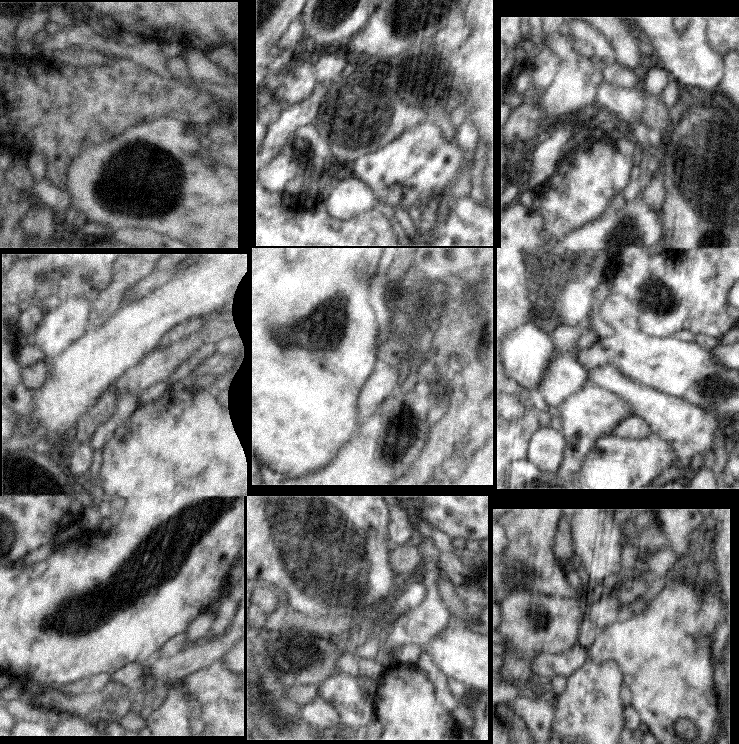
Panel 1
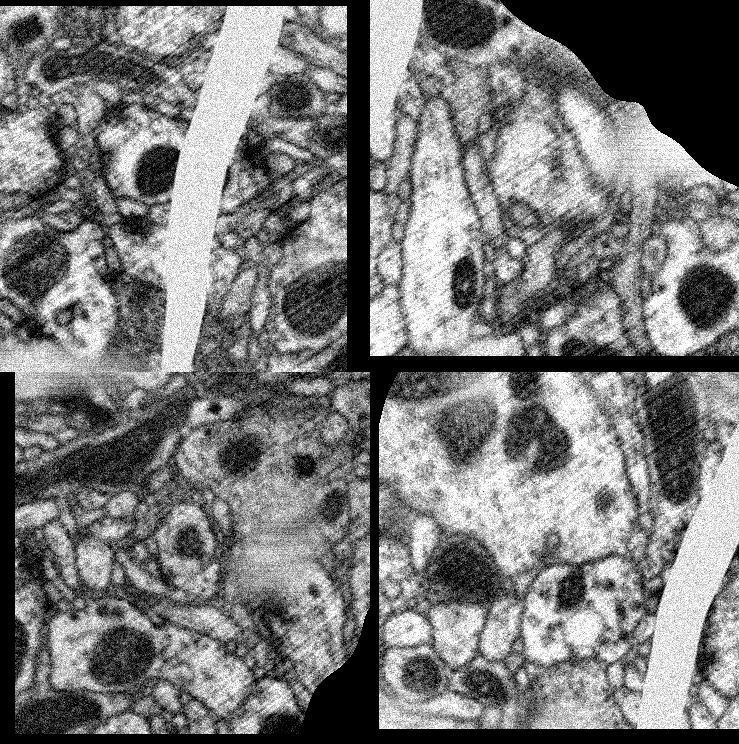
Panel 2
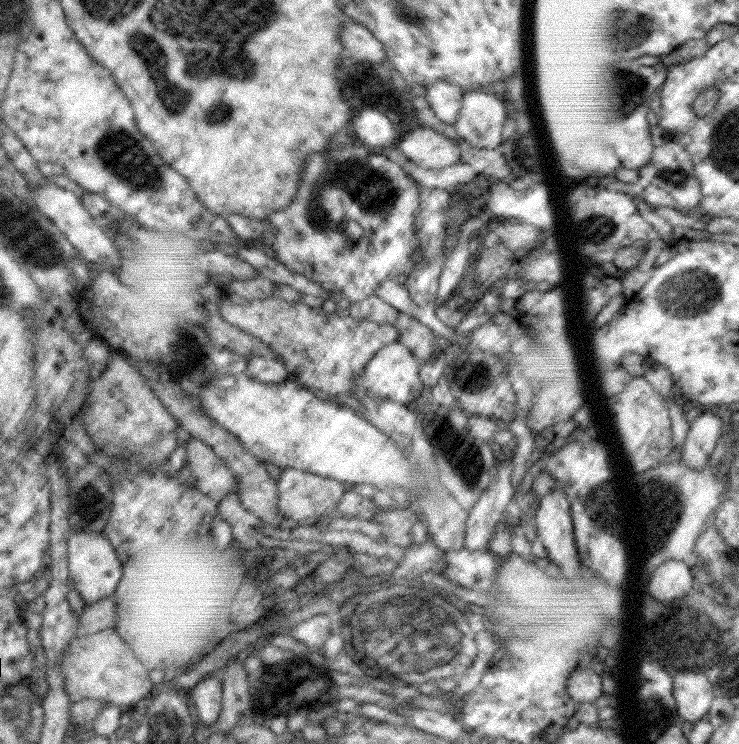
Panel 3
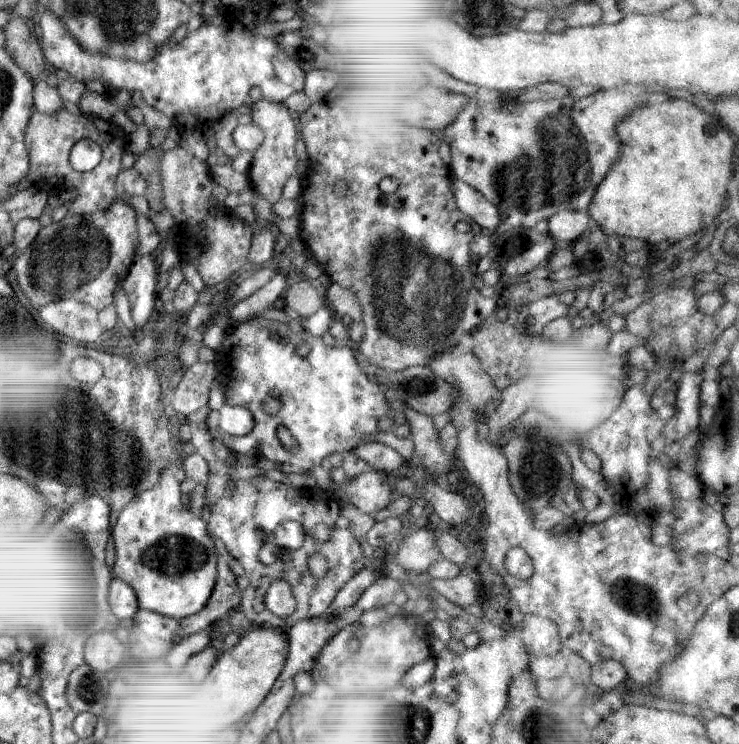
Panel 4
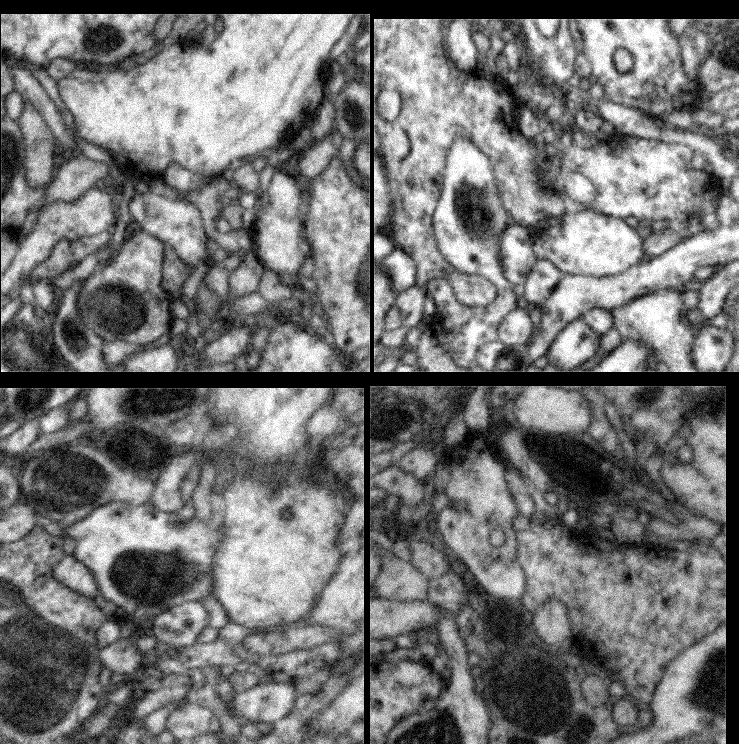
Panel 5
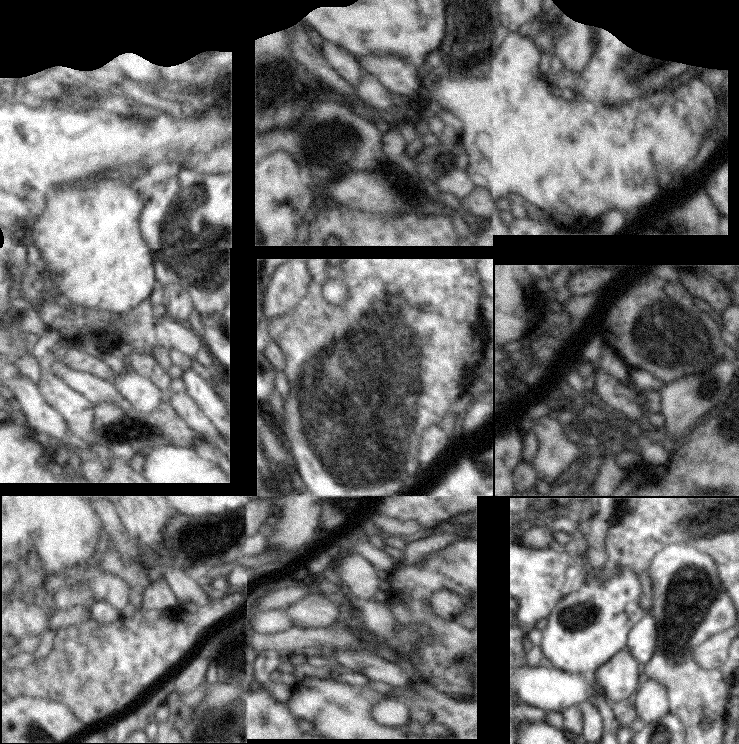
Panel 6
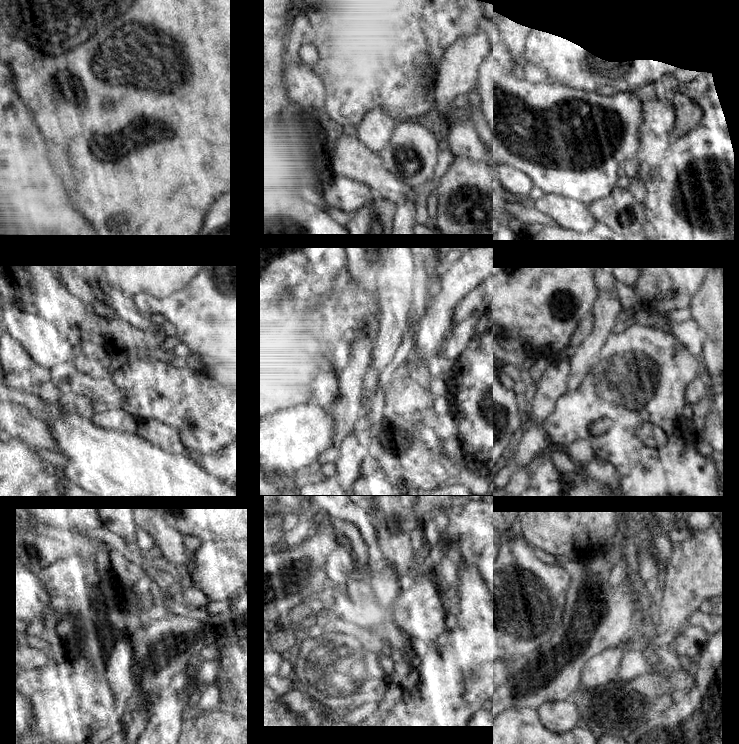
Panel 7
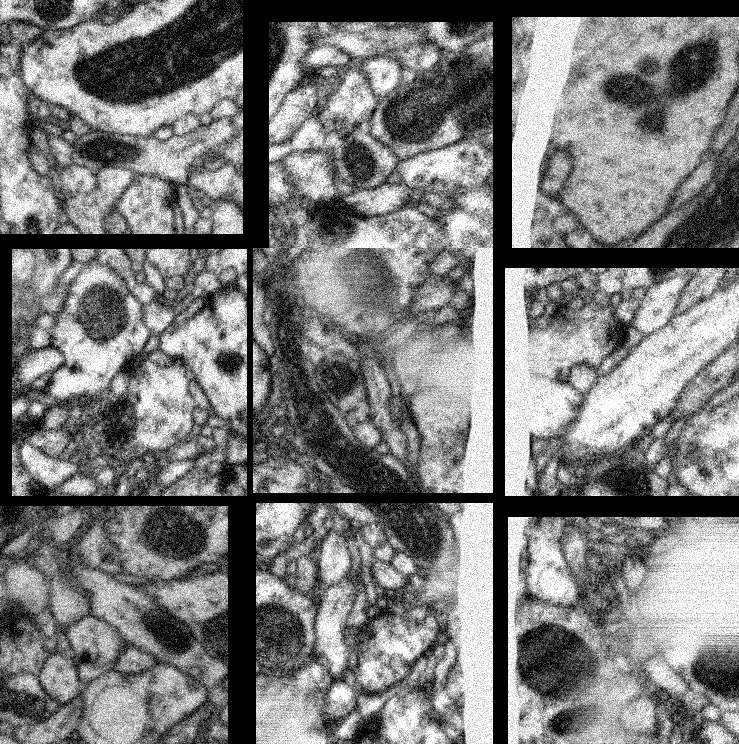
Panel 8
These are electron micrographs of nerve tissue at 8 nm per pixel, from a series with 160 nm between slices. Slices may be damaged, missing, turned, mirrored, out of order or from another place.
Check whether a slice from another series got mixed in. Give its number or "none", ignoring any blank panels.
none

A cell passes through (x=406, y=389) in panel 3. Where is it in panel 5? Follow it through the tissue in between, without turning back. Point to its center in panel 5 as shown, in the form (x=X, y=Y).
(x=541, y=408)

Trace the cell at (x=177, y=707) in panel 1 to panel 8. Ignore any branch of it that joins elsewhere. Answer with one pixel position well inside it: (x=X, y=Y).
(x=230, y=226)

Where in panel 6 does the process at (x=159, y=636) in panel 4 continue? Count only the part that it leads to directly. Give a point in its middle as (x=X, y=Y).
(x=619, y=676)

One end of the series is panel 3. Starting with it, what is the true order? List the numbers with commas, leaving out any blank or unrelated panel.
3, 7, 2, 8, 1, 5, 6, 4

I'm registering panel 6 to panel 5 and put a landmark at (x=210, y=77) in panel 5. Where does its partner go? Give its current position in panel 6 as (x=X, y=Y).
(x=564, y=119)

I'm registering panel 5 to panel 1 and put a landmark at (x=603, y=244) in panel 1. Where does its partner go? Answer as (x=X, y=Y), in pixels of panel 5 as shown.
(x=413, y=735)

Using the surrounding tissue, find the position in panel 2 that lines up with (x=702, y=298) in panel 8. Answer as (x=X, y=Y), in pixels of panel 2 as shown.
(x=408, y=115)

